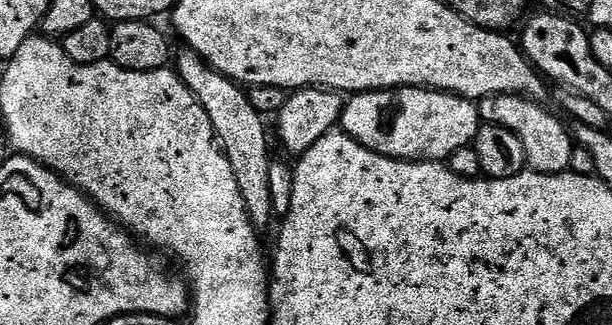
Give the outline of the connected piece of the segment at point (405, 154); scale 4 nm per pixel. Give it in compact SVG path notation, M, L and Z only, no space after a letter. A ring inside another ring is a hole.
M397 86L393 90L366 90L364 94L354 94L346 101L339 123L344 133L350 134L368 150L407 162L448 160L455 152L459 152L459 148L472 143L482 125L476 101L460 98L458 94L446 94L443 90L431 90L420 86Z

